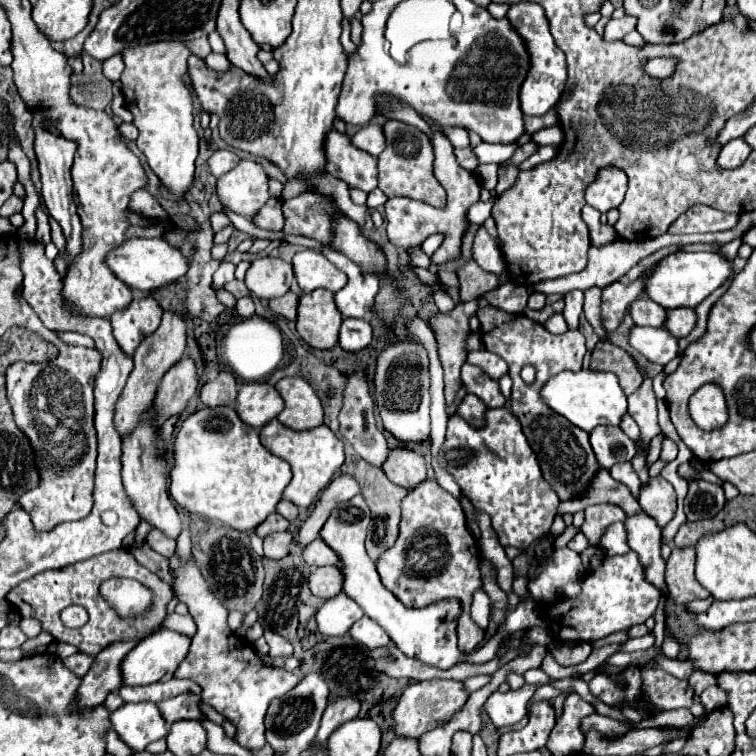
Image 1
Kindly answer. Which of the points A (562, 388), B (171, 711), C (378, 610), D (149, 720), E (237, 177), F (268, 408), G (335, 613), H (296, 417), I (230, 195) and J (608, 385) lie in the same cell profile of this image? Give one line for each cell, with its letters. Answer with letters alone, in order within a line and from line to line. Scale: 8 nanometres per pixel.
A J
B
C
D
E I
F
G
H

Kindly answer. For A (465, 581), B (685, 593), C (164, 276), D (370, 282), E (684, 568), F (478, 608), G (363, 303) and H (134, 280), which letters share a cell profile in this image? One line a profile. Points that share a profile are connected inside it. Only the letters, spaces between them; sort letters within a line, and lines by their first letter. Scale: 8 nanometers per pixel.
A
B E
C H
D G
F

